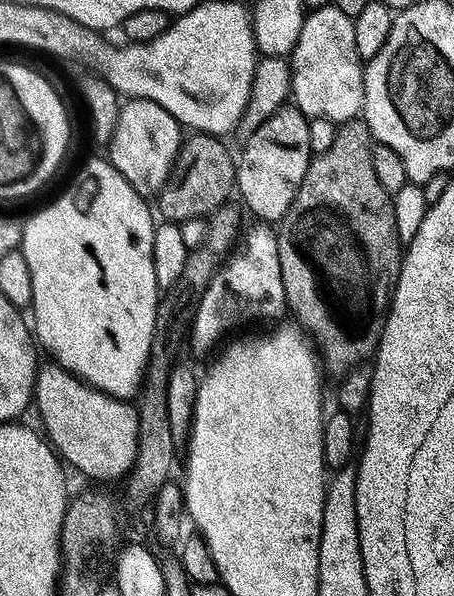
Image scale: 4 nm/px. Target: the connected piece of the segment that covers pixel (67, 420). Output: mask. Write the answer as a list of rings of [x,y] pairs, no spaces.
[[[47,361],[44,367],[42,364],[35,372],[33,407],[38,412],[38,422],[41,427],[43,425],[42,430],[46,438],[68,468],[76,467],[81,474],[107,483],[110,479],[122,480],[134,465],[139,428],[139,413],[134,402],[106,395],[104,391],[91,387],[85,380],[79,379],[71,371],[60,367],[58,363]]]

